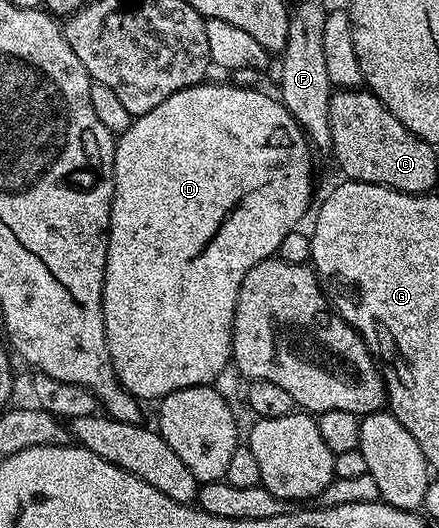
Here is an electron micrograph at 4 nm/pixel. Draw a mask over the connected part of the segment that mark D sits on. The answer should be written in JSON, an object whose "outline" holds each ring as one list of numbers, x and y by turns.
{"outline":[[227,83,227,85,211,84,194,85,188,89,179,90,176,94,169,95,163,103,159,103,153,110,145,115,134,118,129,131,118,134,115,143,115,190,113,191,113,199,111,200,111,226,107,232,107,262,105,263,105,279,103,280,105,339,109,343,109,355,111,356,111,362,115,368,117,379,128,393,132,393,132,395,142,399,144,402,151,400,154,402,156,399,168,397,173,391,181,391,185,387,210,385,216,380,214,377,222,375,223,368,229,365,231,361,231,328,233,327,233,319,235,318,237,295,239,294,239,288,245,279,245,275,250,269,257,267,257,263,274,258,278,254,279,248,281,247,281,239,285,239,285,235,289,235,289,231,300,228,301,222,299,220,306,215,307,208,311,205,311,153,313,154,313,149,307,140,307,134,303,132,303,128,293,119,290,111,281,103,271,105,271,100,273,99,272,94,264,93,262,88,243,88,234,83]]}

